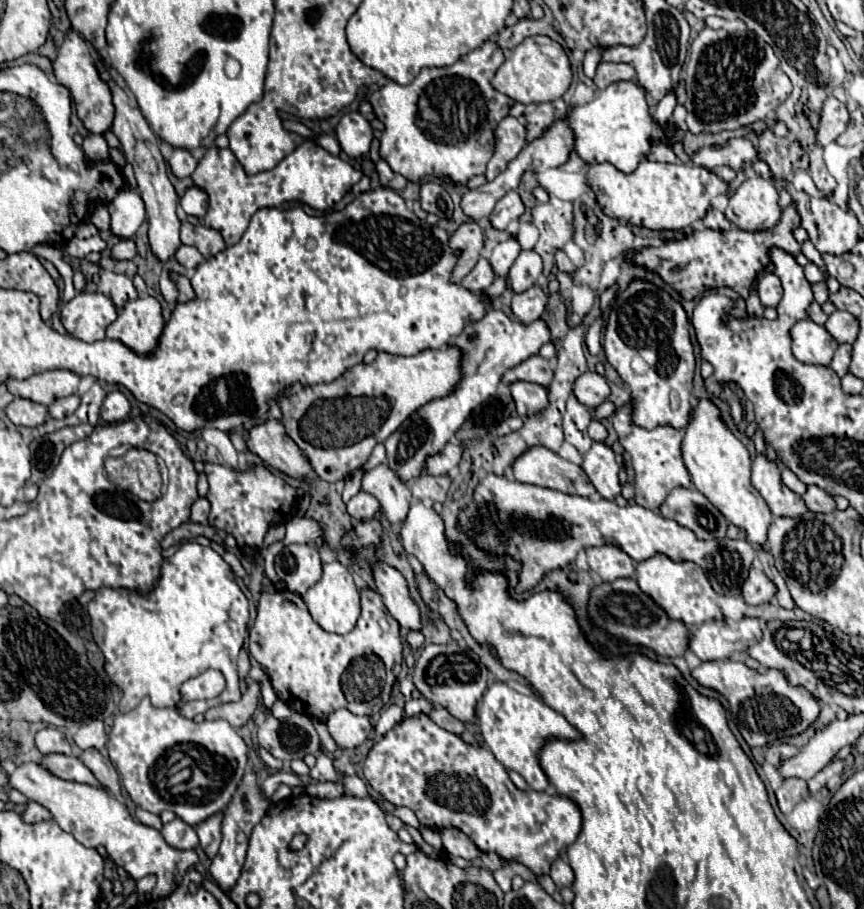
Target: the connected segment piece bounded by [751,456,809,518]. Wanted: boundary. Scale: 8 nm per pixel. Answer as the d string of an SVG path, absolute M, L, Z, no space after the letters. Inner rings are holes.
M763 456L753 458L751 484L765 498L765 502L769 504L775 518L777 516L797 516L797 518L801 518L803 514L809 512L809 508L805 508L803 496L789 490L783 484L777 466L767 462L767 458L763 458Z

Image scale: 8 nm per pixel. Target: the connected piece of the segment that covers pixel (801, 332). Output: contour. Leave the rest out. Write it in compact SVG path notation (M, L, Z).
M801 320L791 328L793 338L793 356L803 364L829 366L835 350L839 348L837 340L829 336L823 326L817 326L813 320Z

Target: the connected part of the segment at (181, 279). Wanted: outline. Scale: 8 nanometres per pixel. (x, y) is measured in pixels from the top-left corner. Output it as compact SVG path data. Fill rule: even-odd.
M171 274L171 280L177 284L179 292L187 296L187 300L193 300L193 288L189 284L189 280L185 276L179 276L179 274Z

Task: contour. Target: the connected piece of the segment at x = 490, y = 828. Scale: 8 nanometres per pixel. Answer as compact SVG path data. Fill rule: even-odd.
M419 714L399 722L367 754L363 766L365 780L393 806L407 806L427 828L459 828L481 852L495 852L503 860L525 864L535 876L549 874L551 864L563 856L581 832L581 810L567 796L549 796L537 790L519 790L507 776L507 770L483 746L463 742L459 736L439 728L429 716Z

